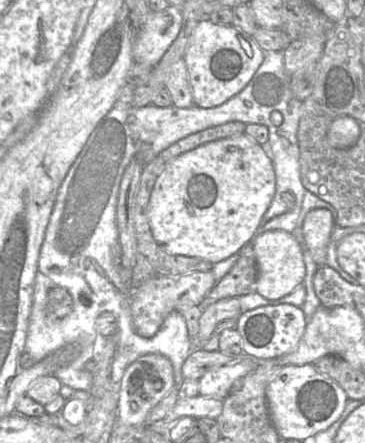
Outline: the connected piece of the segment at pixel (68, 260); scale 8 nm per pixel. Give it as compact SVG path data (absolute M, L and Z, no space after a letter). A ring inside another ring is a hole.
M283 50L266 52L263 63L248 84L238 94L216 107L178 108L147 105L137 108L130 104L115 104L90 134L57 192L40 250L25 352L39 362L68 343L80 342L82 345L80 355L71 364L59 368L53 375L62 385L67 385L74 391L88 391L91 389L93 378L90 371L90 363L94 357L93 343L97 339L95 321L101 313L112 312L118 320L118 330L114 334L116 353L110 368L111 382L119 385L131 363L142 355L156 353L171 361L175 387L180 386L184 379L182 376L184 362L193 351L193 344L182 314L172 311L165 318L159 331L150 338L140 337L133 329L132 289L129 286L129 276L120 265L121 248L116 218L123 173L131 160L138 159L146 165L177 141L210 127L232 121L240 121L245 125L265 125L268 128L268 143L273 154L276 191L261 224L298 209L302 197L299 219L305 219L306 214L312 209L321 207L331 212L336 224L335 208L307 191L301 181L297 141L301 114L302 102L292 94L291 77L285 71ZM274 111L280 112L283 117L282 123L278 126L270 119ZM56 286L65 288L70 293L73 309L64 317L51 319L46 313L48 293Z

